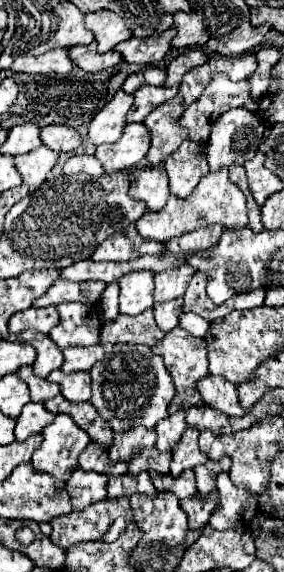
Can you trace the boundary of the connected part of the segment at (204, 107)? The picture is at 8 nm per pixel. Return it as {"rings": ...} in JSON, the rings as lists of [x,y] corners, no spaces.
{"rings":[[[218,73],[214,77],[214,85],[206,87],[200,99],[196,99],[184,111],[178,123],[190,131],[192,141],[206,143],[218,115],[234,107],[246,107],[255,112],[260,107],[260,99],[254,99],[250,95],[250,83],[246,79],[234,83],[226,75]]]}

